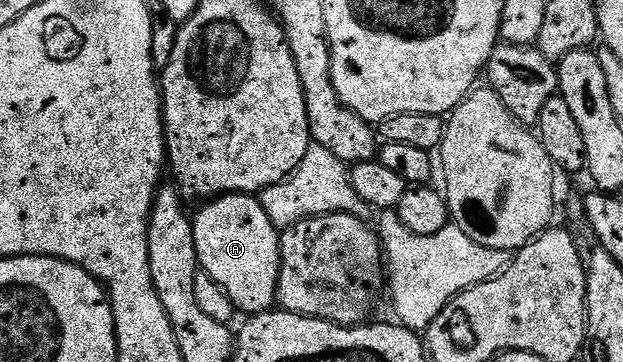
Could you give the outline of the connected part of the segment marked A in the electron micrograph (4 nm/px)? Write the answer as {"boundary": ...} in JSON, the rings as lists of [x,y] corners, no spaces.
{"boundary":[[[223,195],[216,199],[210,199],[204,204],[205,207],[198,215],[192,216],[193,232],[195,233],[195,249],[197,250],[197,262],[200,270],[206,271],[215,281],[219,281],[219,285],[223,285],[223,289],[227,293],[227,297],[231,297],[234,308],[238,312],[245,311],[246,316],[258,315],[260,311],[270,310],[277,303],[277,278],[279,277],[279,269],[281,268],[281,236],[278,228],[274,227],[271,217],[267,217],[267,213],[263,213],[263,205],[260,198],[253,195]]]}

